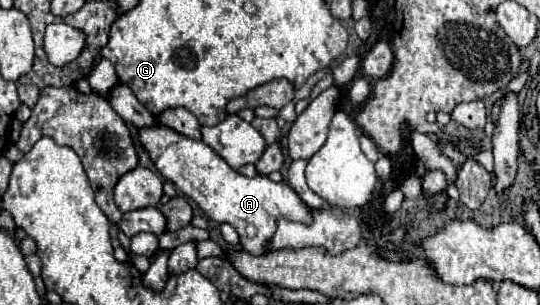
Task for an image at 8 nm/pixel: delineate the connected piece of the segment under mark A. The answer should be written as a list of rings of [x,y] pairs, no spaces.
[[[157,124],[153,130],[139,130],[139,138],[161,176],[173,182],[183,194],[193,198],[207,218],[219,224],[231,224],[241,238],[243,250],[249,254],[265,252],[265,242],[273,236],[277,218],[309,222],[309,210],[301,206],[301,198],[297,198],[287,182],[275,184],[269,180],[269,176],[241,176],[221,156],[213,154],[207,144],[201,140],[185,138],[167,126]]]

